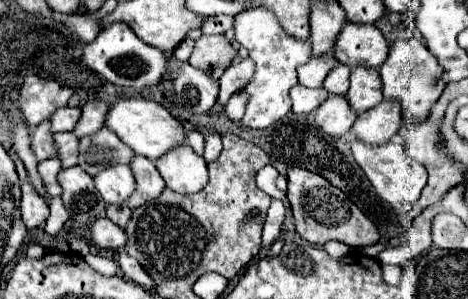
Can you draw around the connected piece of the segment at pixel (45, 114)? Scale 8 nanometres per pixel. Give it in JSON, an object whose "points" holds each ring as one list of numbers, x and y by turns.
{"points":[[28,75,20,89,20,107,28,125,34,127,50,119,54,109,68,105,68,99,72,93,74,91,70,87,62,87,52,79]]}

